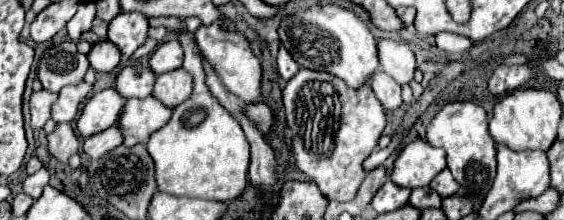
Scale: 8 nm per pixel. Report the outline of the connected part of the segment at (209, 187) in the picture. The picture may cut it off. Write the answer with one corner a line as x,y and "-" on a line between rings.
187,30
177,36
183,46
185,60
183,68
193,74
193,94
189,100
173,108
171,120
149,136
147,152
155,162
155,182
161,192
173,196
205,198
205,200
233,200
237,198
247,182
249,166
249,142
239,122
221,106
205,84
203,58

